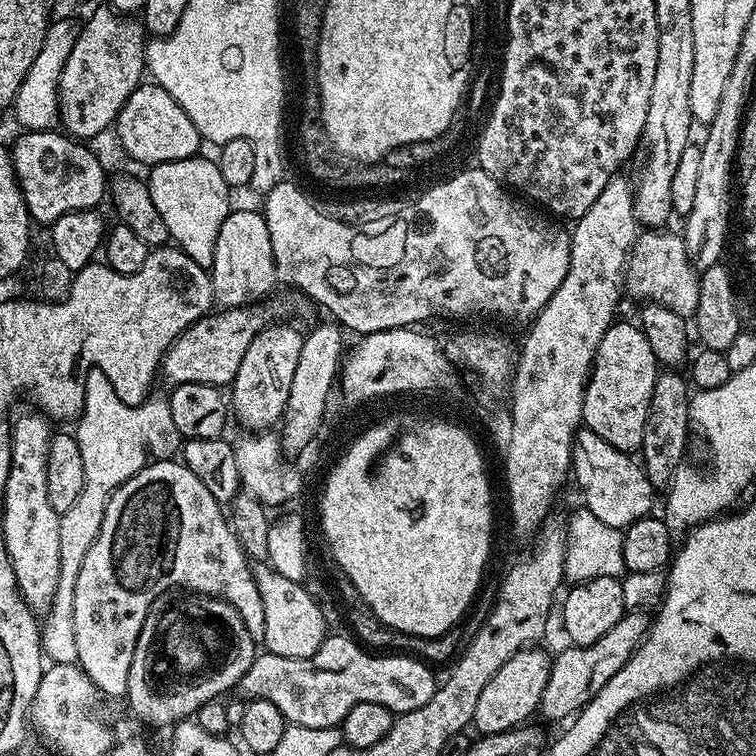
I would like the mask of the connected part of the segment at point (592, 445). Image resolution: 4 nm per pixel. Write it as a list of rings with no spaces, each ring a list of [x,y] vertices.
[[[581,427],[572,437],[572,466],[571,475],[576,476],[576,484],[584,495],[583,507],[594,514],[594,518],[611,521],[612,517],[612,488],[629,488],[636,492],[649,487],[648,476],[639,463],[632,461],[633,457],[626,452],[620,452],[610,442],[598,438],[589,428]]]

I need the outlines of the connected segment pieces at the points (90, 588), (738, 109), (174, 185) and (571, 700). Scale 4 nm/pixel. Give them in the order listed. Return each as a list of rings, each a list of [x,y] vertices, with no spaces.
[[[176,458],[171,460],[153,460],[145,464],[143,470],[138,474],[134,474],[134,478],[127,480],[108,499],[106,518],[102,518],[102,530],[98,530],[98,538],[94,542],[94,546],[90,546],[90,550],[86,554],[86,562],[82,562],[82,570],[78,570],[78,582],[74,582],[74,635],[76,649],[78,650],[76,663],[88,675],[97,693],[104,695],[105,692],[108,696],[127,697],[130,662],[134,654],[134,646],[138,642],[138,634],[146,622],[146,614],[150,610],[152,603],[159,596],[171,593],[173,590],[187,590],[192,594],[224,600],[230,606],[234,606],[234,610],[238,610],[238,614],[242,614],[242,622],[246,622],[246,630],[250,630],[253,640],[257,642],[263,641],[264,631],[266,630],[266,614],[262,611],[262,594],[258,594],[258,586],[252,573],[252,564],[249,561],[248,555],[244,553],[235,532],[228,525],[225,509],[214,498],[214,494],[210,494],[210,490],[206,490],[204,483],[198,478],[194,478],[192,471]]]
[[[738,62],[730,74],[730,82],[726,82],[726,90],[722,90],[722,102],[718,102],[718,114],[706,126],[708,132],[700,144],[702,163],[698,173],[698,183],[694,193],[694,206],[689,210],[686,219],[683,221],[682,235],[684,245],[688,251],[688,257],[696,265],[697,269],[703,270],[721,263],[720,255],[724,252],[724,243],[728,240],[728,207],[734,204],[734,161],[736,150],[740,146],[740,134],[742,125],[746,120],[746,107],[744,103],[748,100],[748,83],[752,80],[752,68],[745,62]]]
[[[197,154],[185,160],[153,164],[146,183],[150,198],[154,198],[154,210],[158,210],[158,214],[162,214],[162,222],[166,222],[171,243],[198,262],[198,266],[211,269],[218,230],[222,230],[222,222],[230,211],[230,189],[215,159],[203,160],[202,157]]]
[[[625,612],[623,618],[606,635],[598,638],[598,642],[590,646],[568,646],[560,657],[557,655],[552,661],[546,690],[542,690],[539,715],[544,715],[548,720],[565,721],[575,717],[584,705],[595,698],[598,690],[602,690],[602,686],[606,686],[606,682],[610,682],[610,678],[614,678],[614,674],[618,674],[626,662],[630,662],[637,648],[644,643],[649,627],[650,620],[645,613]]]

